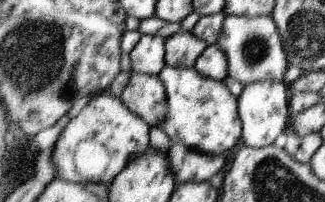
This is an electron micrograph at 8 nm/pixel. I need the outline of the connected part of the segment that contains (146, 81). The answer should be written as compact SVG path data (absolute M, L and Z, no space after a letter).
M131 72L130 81L120 96L120 101L149 126L164 123L166 103L164 84L158 76Z

